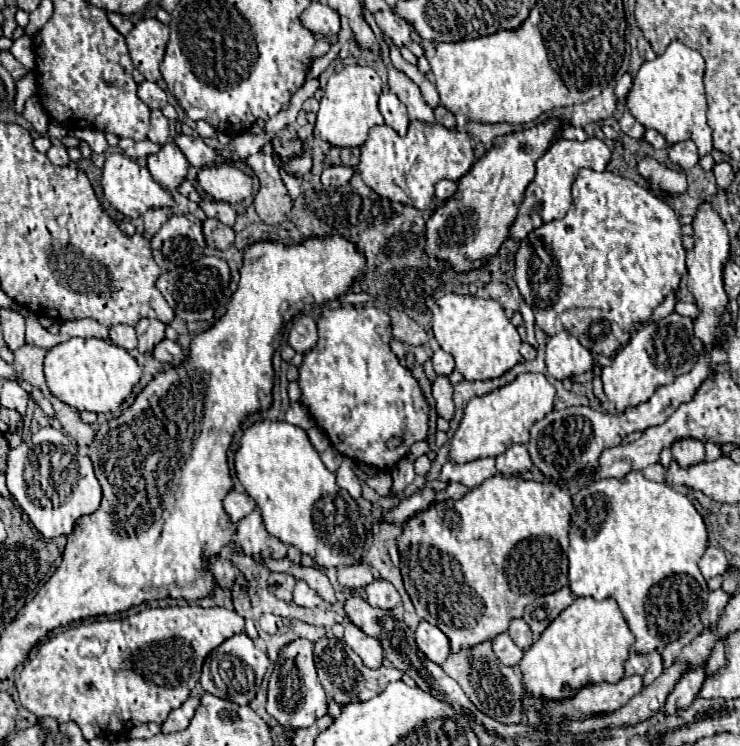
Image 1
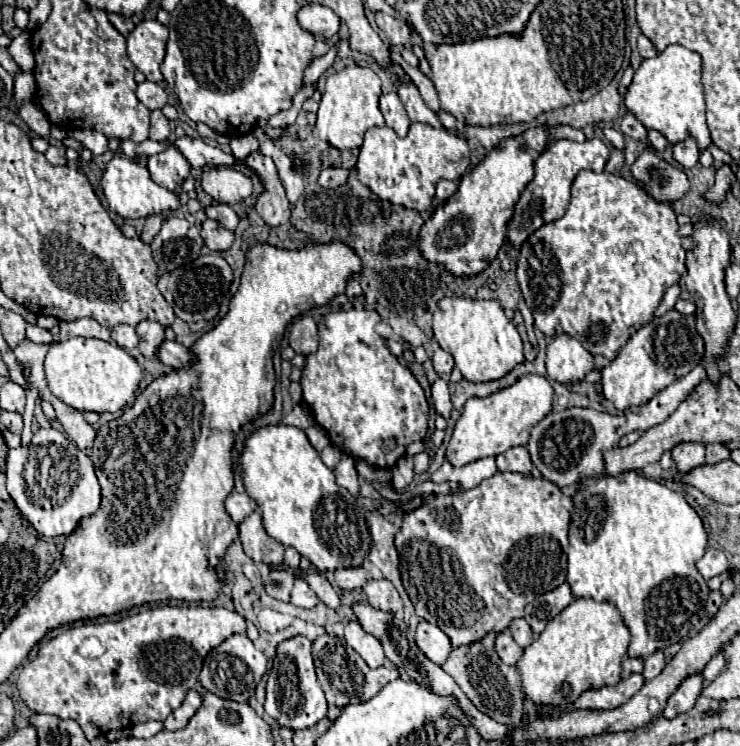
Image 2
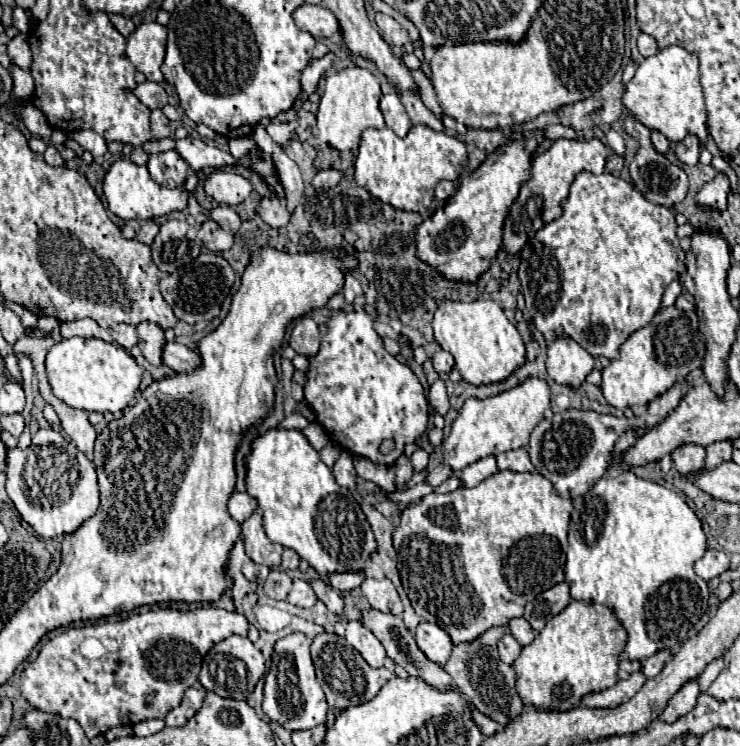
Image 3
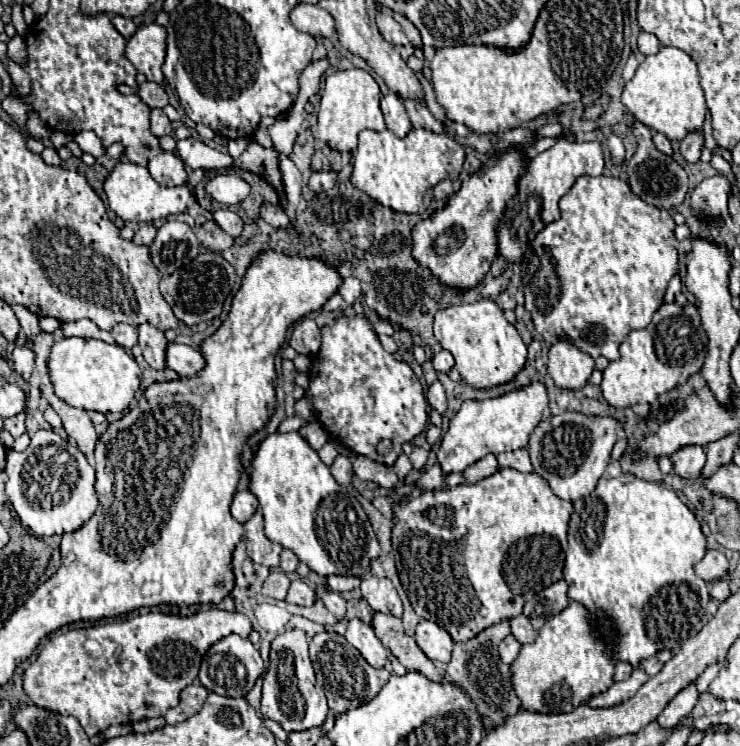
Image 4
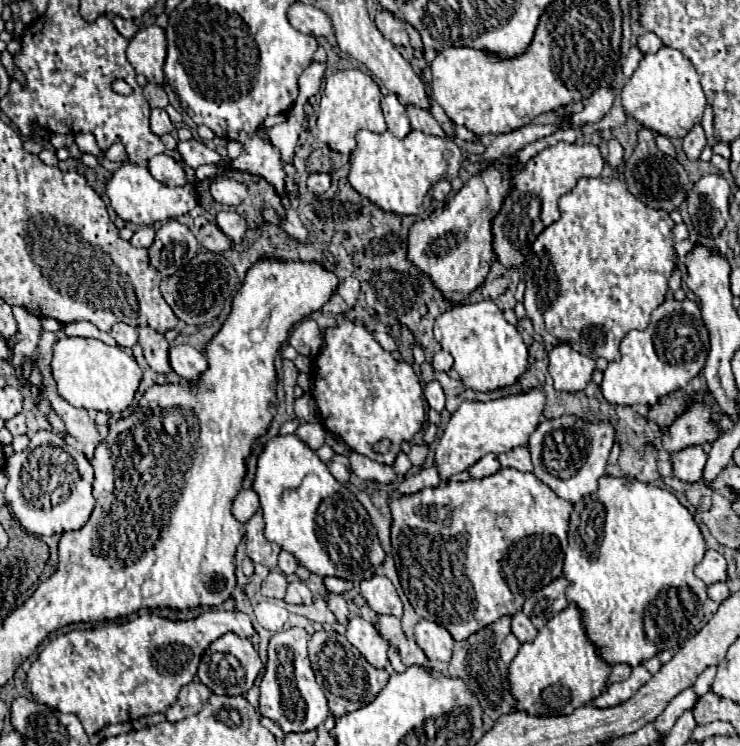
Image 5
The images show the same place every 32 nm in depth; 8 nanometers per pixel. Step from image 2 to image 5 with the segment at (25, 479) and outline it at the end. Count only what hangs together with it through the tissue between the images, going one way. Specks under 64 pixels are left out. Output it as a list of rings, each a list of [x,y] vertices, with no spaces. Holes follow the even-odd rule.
[[[38,430],[24,452],[14,452],[6,460],[6,474],[6,500],[20,524],[34,536],[80,530],[96,506],[96,498],[92,496],[94,470],[90,462],[54,432]]]

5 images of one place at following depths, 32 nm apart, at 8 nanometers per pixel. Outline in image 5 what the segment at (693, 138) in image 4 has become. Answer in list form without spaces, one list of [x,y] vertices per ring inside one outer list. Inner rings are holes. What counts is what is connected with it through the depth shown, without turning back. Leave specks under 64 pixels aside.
[[[694,126],[682,140],[682,150],[690,160],[698,160],[704,146],[706,146],[706,138],[704,138],[702,126]]]

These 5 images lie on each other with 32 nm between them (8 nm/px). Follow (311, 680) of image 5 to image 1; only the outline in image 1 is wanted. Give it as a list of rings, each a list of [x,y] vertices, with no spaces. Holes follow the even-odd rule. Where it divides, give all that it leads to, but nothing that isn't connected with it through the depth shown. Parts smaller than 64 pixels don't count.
[[[296,640],[282,648],[274,672],[270,676],[268,684],[268,704],[266,710],[270,716],[274,716],[282,726],[286,728],[306,728],[314,724],[316,718],[324,716],[328,708],[328,698],[324,694],[324,688],[318,680],[314,658],[312,658],[312,642],[310,640]]]

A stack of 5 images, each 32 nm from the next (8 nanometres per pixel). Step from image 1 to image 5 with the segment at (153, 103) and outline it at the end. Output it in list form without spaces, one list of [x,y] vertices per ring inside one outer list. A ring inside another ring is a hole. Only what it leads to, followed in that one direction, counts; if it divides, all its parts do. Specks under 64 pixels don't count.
[[[148,82],[144,88],[144,98],[146,98],[146,102],[152,106],[152,108],[166,108],[168,106],[168,96],[166,96],[166,92],[164,92],[164,88],[160,86],[160,84],[152,84],[152,82]]]

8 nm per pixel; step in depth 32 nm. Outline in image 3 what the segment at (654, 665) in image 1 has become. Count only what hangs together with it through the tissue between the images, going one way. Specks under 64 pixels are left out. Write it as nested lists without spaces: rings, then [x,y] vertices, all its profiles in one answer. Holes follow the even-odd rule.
[[[656,652],[648,660],[642,660],[642,672],[644,672],[644,676],[646,678],[654,678],[664,668],[666,660],[668,660],[668,652]]]

